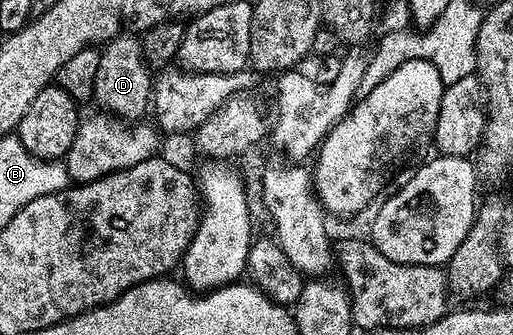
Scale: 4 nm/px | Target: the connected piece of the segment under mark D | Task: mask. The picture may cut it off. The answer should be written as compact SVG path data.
M123 33L107 39L100 51L100 69L96 69L94 99L103 112L127 121L138 121L152 103L152 71L142 52L137 34Z

